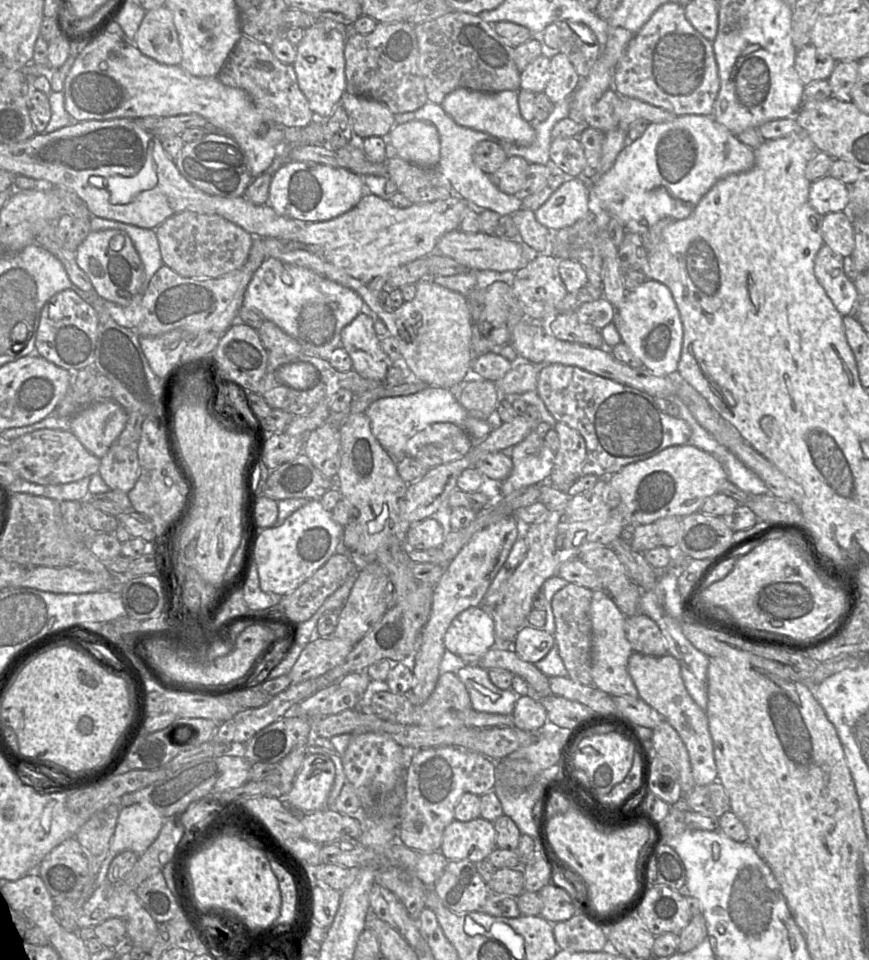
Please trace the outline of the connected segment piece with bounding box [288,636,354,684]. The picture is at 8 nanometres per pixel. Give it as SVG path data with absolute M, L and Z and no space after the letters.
M335 636L310 641L288 674L292 684L324 675L341 664L353 648L354 644Z

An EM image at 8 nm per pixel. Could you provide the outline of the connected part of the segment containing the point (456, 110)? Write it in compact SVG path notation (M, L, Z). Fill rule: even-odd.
M457 88L446 95L440 105L457 124L463 127L488 133L522 146L528 146L535 140L533 123L524 120L520 114L516 90L486 93Z

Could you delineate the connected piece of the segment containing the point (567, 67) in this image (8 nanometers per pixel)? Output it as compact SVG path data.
M558 52L550 58L549 79L543 92L557 104L570 98L581 80L569 58Z

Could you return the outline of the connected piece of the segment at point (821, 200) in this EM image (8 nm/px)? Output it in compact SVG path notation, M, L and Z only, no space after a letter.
M828 174L811 182L809 203L822 216L831 212L848 211L850 187Z

